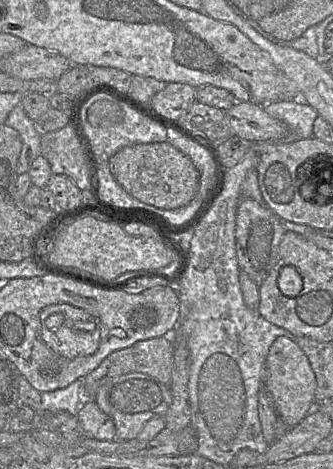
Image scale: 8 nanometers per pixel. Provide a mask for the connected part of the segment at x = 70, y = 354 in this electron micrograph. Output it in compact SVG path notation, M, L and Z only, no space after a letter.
M61 304L44 307L40 312L41 338L54 352L68 359L94 354L100 343L100 330L96 324L93 331L72 330L64 325L57 330L46 327L47 318L55 311L61 310Z

